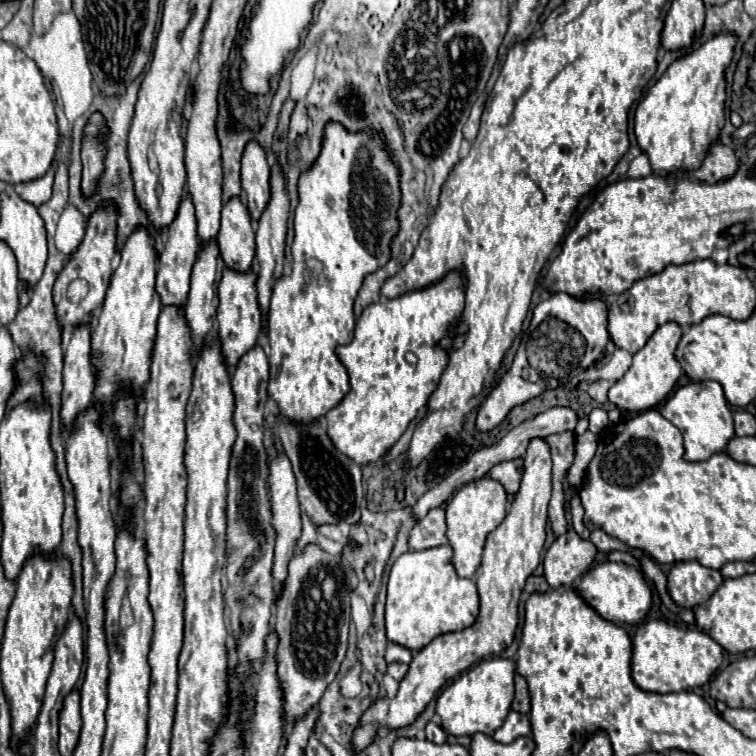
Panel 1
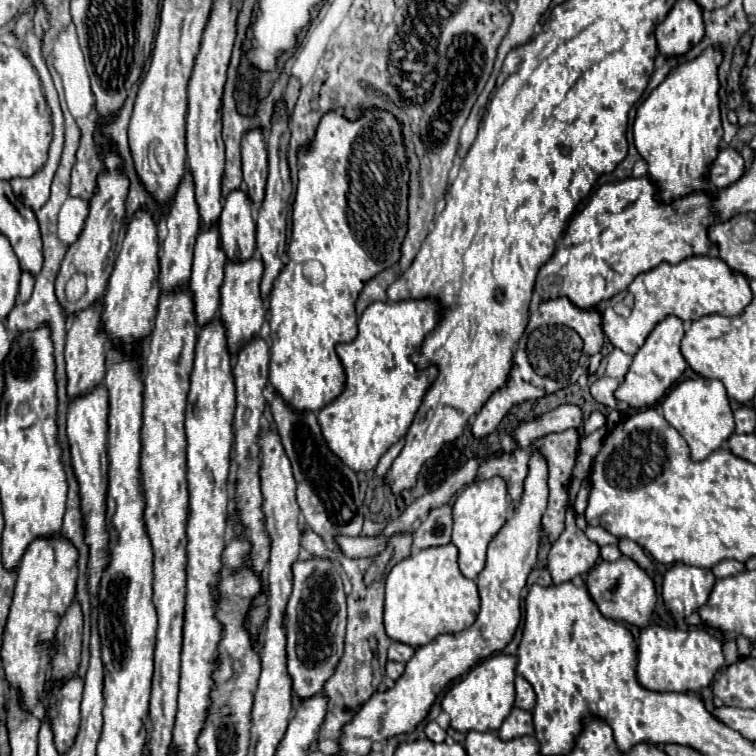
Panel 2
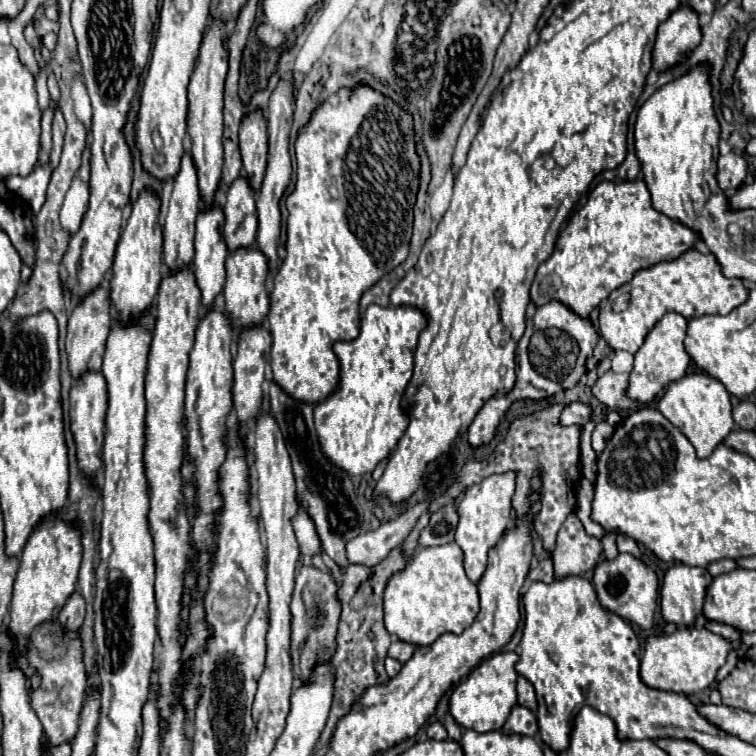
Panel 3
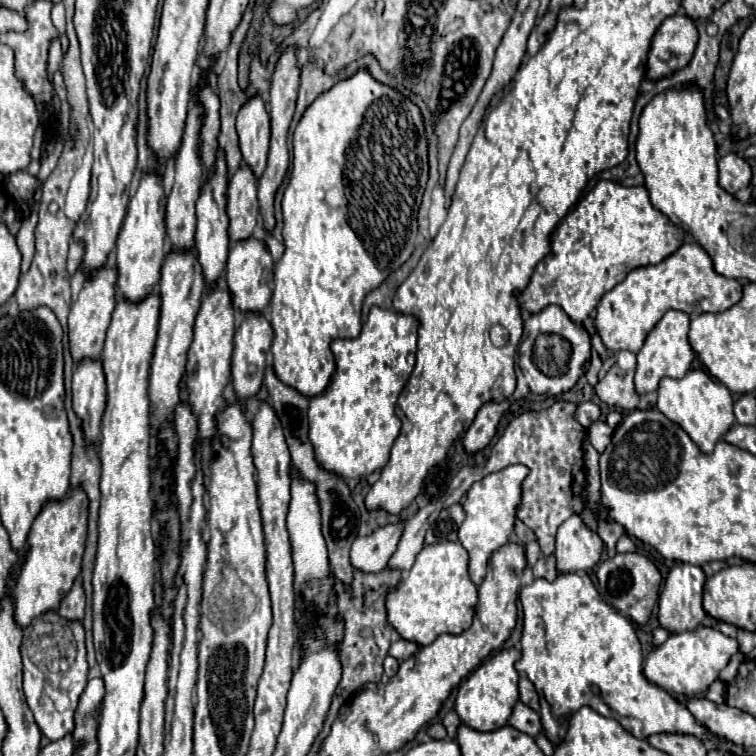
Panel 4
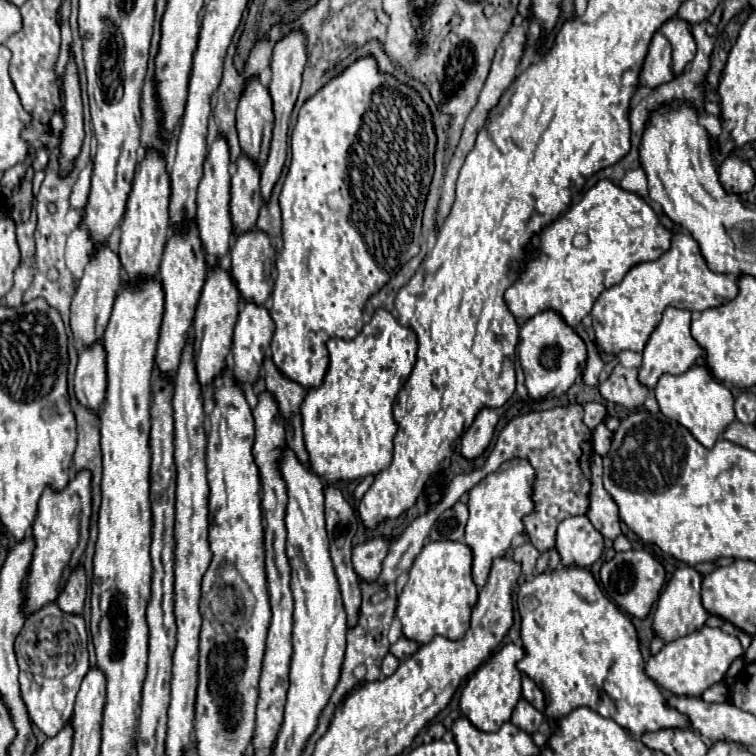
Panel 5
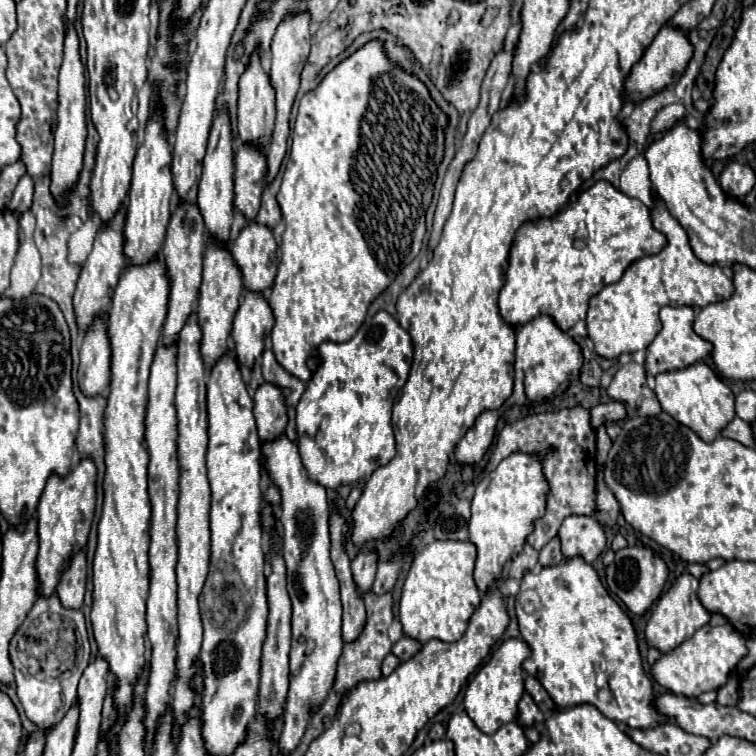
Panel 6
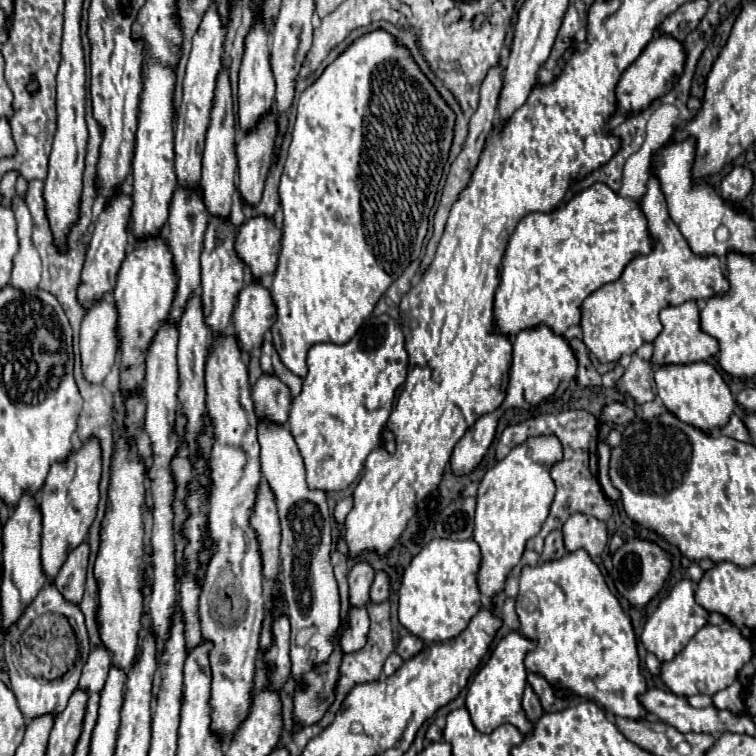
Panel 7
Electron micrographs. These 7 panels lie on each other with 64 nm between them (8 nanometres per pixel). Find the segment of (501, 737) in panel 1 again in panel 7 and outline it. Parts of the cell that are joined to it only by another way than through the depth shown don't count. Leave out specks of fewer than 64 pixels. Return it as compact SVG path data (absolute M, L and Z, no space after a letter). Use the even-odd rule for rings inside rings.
M530 686L524 690L522 708L524 708L524 712L526 712L526 718L528 718L532 724L534 724L536 720L540 720L540 716L544 714L544 712L542 712L542 706L540 706L540 702L538 702L538 696L534 694L534 690L532 690Z

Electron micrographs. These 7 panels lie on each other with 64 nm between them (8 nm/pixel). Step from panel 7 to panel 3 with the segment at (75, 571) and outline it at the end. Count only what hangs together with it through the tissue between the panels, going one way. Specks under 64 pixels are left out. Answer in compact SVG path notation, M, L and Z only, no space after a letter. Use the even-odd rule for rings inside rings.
M74 592L68 598L66 606L62 608L62 612L58 616L58 622L62 624L62 628L66 632L78 632L80 630L80 626L84 622L84 598L78 592Z

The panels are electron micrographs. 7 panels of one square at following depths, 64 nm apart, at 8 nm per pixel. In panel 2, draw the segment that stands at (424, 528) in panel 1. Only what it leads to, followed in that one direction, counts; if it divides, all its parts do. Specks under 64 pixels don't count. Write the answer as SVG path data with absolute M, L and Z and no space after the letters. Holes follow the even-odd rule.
M444 504L436 510L432 510L426 518L426 522L412 534L412 546L414 548L432 548L432 546L444 546L450 542L452 532L452 514L450 504Z

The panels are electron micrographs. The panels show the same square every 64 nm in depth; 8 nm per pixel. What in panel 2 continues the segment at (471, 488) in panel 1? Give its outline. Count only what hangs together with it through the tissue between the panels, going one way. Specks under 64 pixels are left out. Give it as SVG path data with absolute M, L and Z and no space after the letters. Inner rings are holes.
M490 478L490 480L476 480L468 484L452 504L452 544L458 548L458 566L460 572L474 580L486 560L486 546L492 540L492 536L504 526L506 522L506 510L508 510L508 492L502 478Z

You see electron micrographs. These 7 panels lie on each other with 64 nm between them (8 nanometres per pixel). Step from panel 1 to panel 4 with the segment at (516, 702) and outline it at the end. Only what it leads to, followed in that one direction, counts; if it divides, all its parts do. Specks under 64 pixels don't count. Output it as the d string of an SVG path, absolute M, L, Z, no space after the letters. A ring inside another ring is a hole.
M520 674L520 684L518 684L518 688L520 688L520 702L528 704L534 712L538 712L538 710L540 710L540 706L538 706L538 694L536 694L536 690L534 690L534 684L532 684L524 674Z

